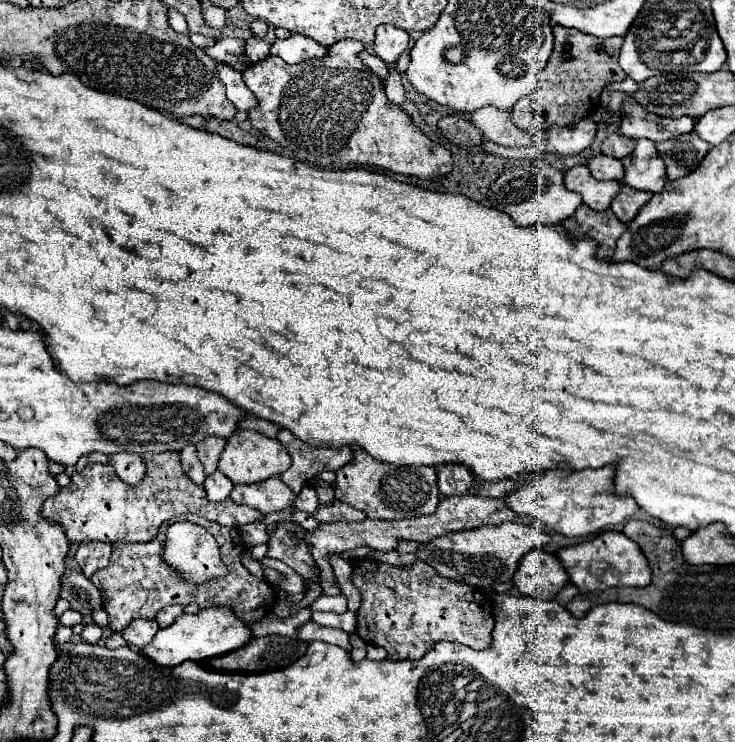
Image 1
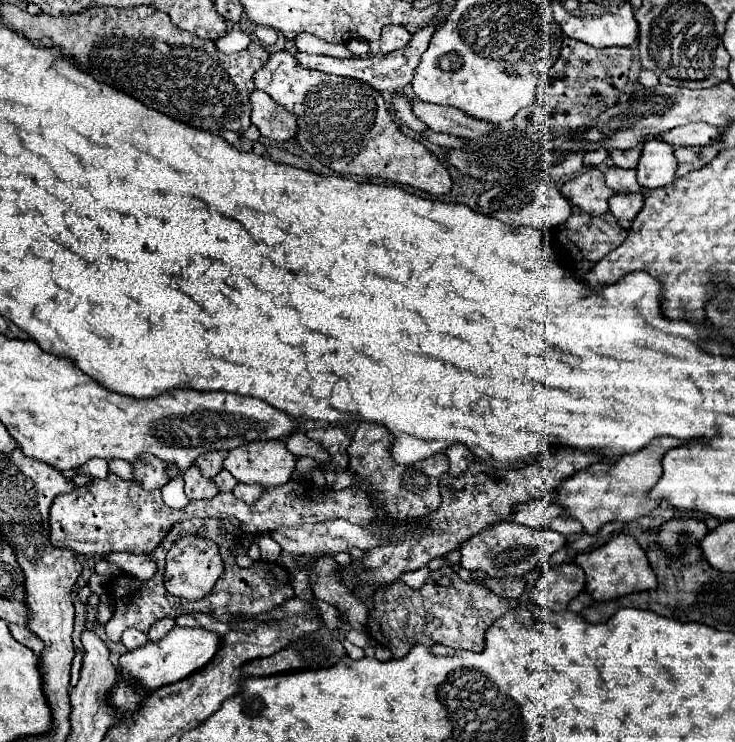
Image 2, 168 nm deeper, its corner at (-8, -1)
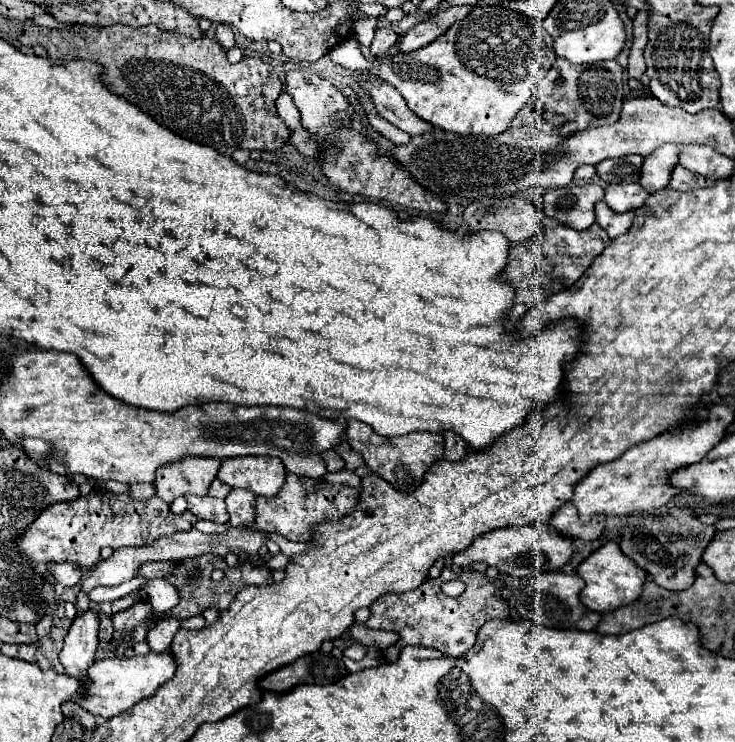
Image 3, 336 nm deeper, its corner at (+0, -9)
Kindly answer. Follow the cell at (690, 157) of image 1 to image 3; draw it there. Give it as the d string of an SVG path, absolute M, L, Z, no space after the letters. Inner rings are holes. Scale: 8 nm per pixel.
M677 165L673 175L671 175L669 187L675 189L675 191L691 191L691 189L701 189L701 187L713 187L713 183L715 183L713 179L701 177L697 173L691 173L685 167Z

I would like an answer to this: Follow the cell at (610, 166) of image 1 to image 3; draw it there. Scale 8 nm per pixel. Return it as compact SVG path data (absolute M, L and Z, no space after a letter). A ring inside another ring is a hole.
M619 183L605 189L605 201L617 213L627 213L643 207L647 197L649 193L639 183Z

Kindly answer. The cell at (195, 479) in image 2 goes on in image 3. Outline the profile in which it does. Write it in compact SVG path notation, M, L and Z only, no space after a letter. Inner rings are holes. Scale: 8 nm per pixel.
M187 495L185 497L187 503L189 503L189 511L197 517L197 519L207 519L207 521L213 521L213 523L227 523L229 521L229 515L227 515L227 509L225 509L225 501L223 499L215 499L211 495L205 495L205 497L197 497L197 495Z

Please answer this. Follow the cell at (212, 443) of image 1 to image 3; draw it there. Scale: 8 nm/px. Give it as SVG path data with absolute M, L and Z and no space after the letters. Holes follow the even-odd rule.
M185 457L177 463L161 465L155 477L157 497L171 503L179 495L207 495L219 465L221 459L213 457Z

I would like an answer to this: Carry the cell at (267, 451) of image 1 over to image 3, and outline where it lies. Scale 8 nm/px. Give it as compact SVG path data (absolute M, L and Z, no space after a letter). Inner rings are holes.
M231 457L221 463L219 479L233 489L251 489L255 495L275 497L285 483L285 467L277 457Z

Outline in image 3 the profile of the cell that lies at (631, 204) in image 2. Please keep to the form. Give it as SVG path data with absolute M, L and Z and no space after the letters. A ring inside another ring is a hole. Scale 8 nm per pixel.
M605 201L597 203L595 207L595 215L597 215L597 223L607 231L607 235L611 239L623 235L629 231L629 227L633 225L633 213L625 213L625 215L617 215Z

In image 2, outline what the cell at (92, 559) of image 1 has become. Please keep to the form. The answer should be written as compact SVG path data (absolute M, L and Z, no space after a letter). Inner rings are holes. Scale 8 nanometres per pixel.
M109 553L103 557L109 563L115 563L121 571L133 573L139 579L151 579L155 575L155 563L149 555L135 555L135 553Z

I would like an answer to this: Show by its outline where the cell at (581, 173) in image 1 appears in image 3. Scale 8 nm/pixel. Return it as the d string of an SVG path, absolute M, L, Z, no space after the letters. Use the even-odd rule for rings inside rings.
M585 183L585 185L567 185L567 187L561 187L561 189L549 189L547 193L539 195L537 199L531 199L535 201L535 207L547 215L547 217L553 217L557 219L561 225L567 225L567 227L573 227L573 229L585 229L585 227L591 227L595 223L595 203L603 199L603 189L595 183Z

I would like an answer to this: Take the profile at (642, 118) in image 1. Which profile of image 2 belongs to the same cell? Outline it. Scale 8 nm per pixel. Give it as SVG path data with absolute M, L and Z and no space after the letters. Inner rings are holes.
M689 123L683 125L679 129L667 131L665 135L659 135L659 139L663 139L665 143L673 145L673 147L681 147L681 145L711 145L715 143L715 139L719 139L719 127L713 127L709 123Z

